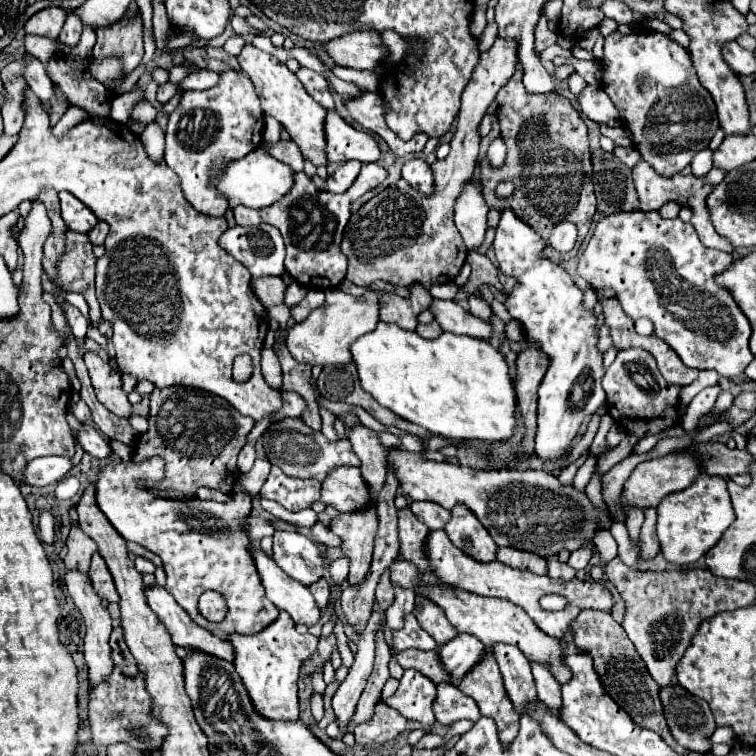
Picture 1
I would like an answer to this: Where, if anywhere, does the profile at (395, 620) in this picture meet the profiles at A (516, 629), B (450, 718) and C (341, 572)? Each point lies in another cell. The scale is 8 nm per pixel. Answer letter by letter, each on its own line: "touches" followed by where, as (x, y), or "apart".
A: touches (406, 588)
B: apart
C: apart

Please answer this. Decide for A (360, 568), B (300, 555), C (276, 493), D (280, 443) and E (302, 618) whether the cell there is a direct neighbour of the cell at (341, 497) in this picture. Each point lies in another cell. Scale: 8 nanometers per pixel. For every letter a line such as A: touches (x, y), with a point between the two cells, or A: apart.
A: touches (357, 511)
B: apart
C: touches (320, 490)
D: touches (340, 466)
E: apart

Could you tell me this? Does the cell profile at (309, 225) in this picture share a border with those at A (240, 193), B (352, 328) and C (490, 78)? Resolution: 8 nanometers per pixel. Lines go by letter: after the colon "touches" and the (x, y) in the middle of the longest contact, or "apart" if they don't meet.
A: touches (255, 208)
B: touches (322, 290)
C: touches (340, 246)

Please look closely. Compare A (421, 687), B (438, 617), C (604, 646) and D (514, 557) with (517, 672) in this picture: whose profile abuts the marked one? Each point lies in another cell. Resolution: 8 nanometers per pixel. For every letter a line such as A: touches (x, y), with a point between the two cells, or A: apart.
A: apart
B: apart
C: apart
D: apart

